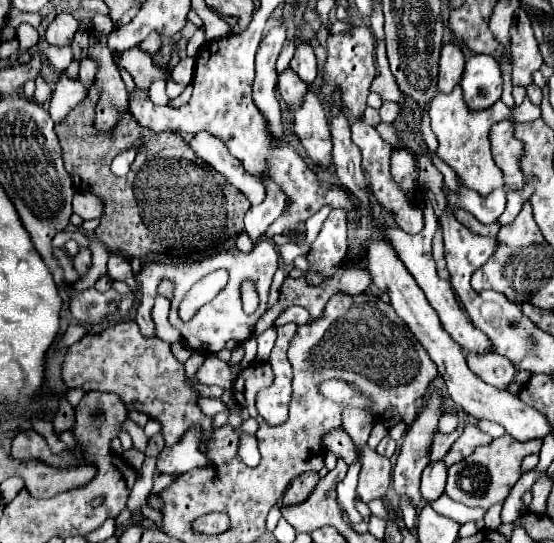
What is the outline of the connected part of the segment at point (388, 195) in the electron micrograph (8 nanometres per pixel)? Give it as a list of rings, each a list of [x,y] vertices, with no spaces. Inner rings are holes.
[[[356,120],[350,128],[352,128],[352,140],[362,150],[362,168],[370,176],[370,190],[376,196],[378,204],[382,208],[386,208],[386,210],[390,210],[390,212],[396,214],[396,222],[400,224],[400,228],[404,232],[418,234],[424,228],[424,216],[422,216],[422,210],[420,210],[416,198],[408,198],[404,194],[404,190],[390,176],[390,154],[392,154],[392,146],[386,140],[382,140],[382,136],[376,132],[376,128],[364,124],[362,120]]]

